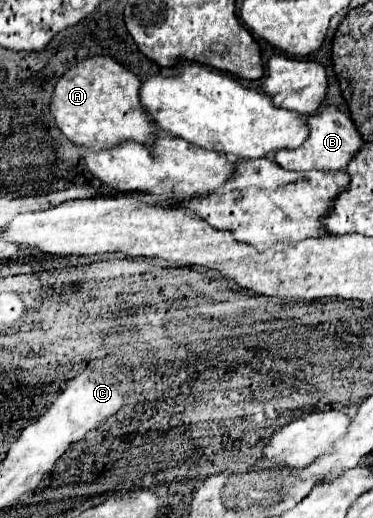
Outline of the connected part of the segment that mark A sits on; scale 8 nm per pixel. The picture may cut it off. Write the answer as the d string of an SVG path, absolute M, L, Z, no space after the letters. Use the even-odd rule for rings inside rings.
M89 56L71 64L57 78L49 110L57 128L75 144L91 148L115 146L123 140L151 144L157 128L139 106L139 82L139 76L123 68L111 56Z

